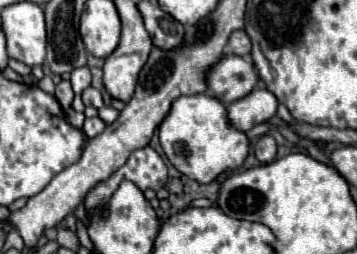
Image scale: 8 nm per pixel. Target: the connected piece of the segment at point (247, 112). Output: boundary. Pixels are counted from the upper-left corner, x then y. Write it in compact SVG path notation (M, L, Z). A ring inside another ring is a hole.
M260 87L248 93L244 99L238 99L228 105L228 119L234 127L250 131L254 125L270 121L276 115L278 99L272 91Z

